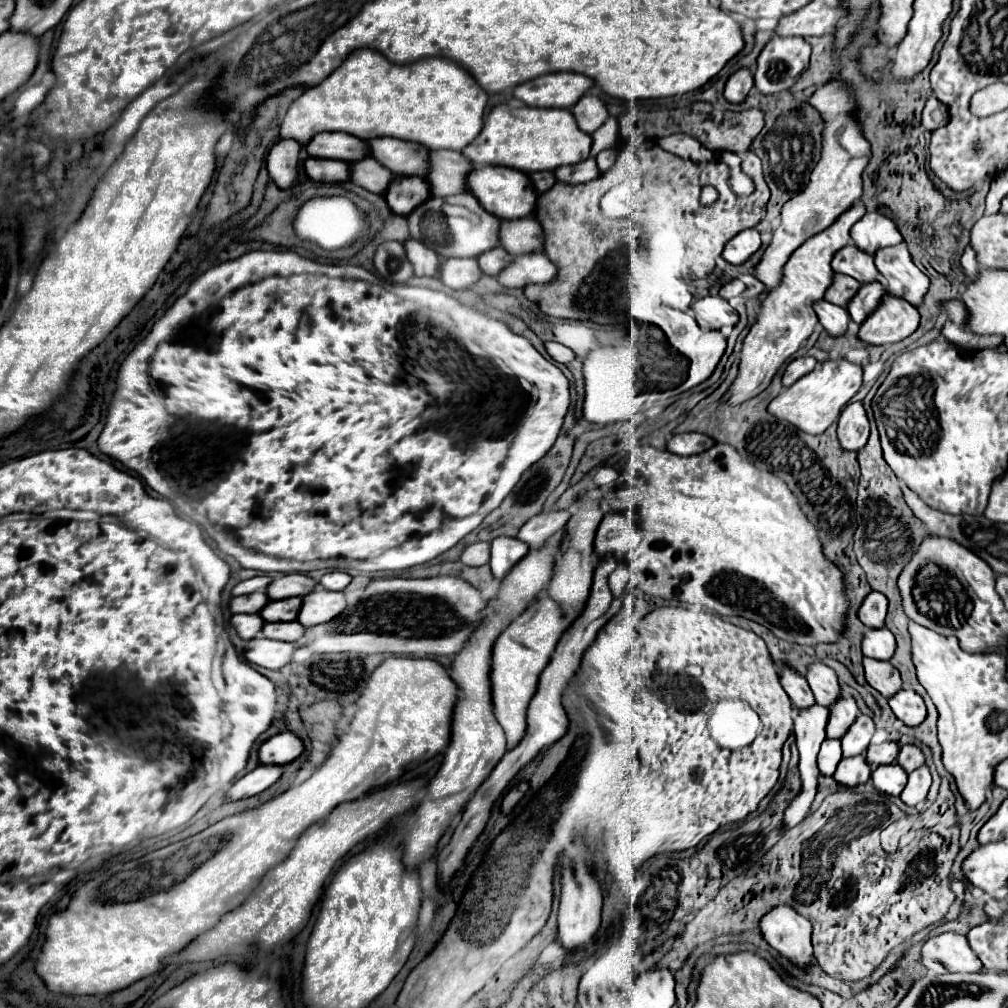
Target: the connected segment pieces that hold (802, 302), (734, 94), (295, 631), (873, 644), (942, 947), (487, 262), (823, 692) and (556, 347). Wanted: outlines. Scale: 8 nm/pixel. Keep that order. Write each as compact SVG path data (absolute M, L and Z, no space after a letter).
M863 203L851 205L845 213L841 213L841 217L837 217L837 221L829 229L813 235L809 241L805 241L805 245L801 245L801 249L797 249L793 253L793 257L789 259L789 263L783 269L781 285L777 289L773 289L761 301L759 321L757 321L757 325L751 327L751 331L747 333L747 337L743 341L739 375L727 393L731 405L737 405L737 403L747 401L749 397L761 393L771 383L777 369L809 339L809 335L813 333L813 327L817 325L817 315L813 313L813 303L817 299L823 299L825 291L833 283L833 275L835 275L835 271L831 267L833 255L839 249L843 249L845 245L849 245L851 227L865 213L867 213L867 209Z
M741 67L737 73L733 73L727 79L725 99L731 101L731 103L741 103L747 97L751 87L753 87L753 75L751 75L749 67Z
M289 621L289 623L267 623L261 635L281 635L281 637L271 637L277 641L299 641L305 635L305 627L299 621Z
M867 629L863 637L863 655L877 659L877 661L889 661L897 649L895 635L885 629Z
M943 933L923 945L923 965L931 973L977 973L983 969L981 959L969 949L967 937Z
M497 247L497 249L491 249L489 253L483 253L479 257L479 267L485 275L497 277L511 261L513 261L513 257L509 257L509 253L505 253L505 249Z
M819 661L809 665L807 681L809 681L809 687L811 687L811 691L815 695L815 701L819 705L831 707L841 697L841 685L837 681L835 671L829 669L827 665L819 663Z
M553 341L545 343L545 349L547 349L549 357L553 357L557 363L571 363L575 359L575 353L561 343L553 343Z

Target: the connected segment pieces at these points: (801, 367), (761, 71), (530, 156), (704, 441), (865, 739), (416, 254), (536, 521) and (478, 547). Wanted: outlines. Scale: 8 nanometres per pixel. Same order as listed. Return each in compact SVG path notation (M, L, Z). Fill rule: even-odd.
M797 357L797 359L793 359L787 365L785 373L783 373L783 387L791 387L803 375L807 375L809 371L813 371L813 367L815 367L815 359L813 357Z
M773 37L757 57L755 87L765 95L791 89L809 65L809 53L811 47L801 37Z
M497 105L485 119L483 131L477 139L463 149L463 155L473 161L475 167L499 165L511 167L523 173L535 171L555 171L561 165L573 165L591 155L591 135L583 133L571 111L567 109L537 109Z
M681 433L669 439L667 449L675 455L699 455L705 449L711 449L715 441L703 433Z
M859 715L857 721L849 727L849 733L845 733L845 737L841 737L841 745L843 745L843 757L855 757L855 755L863 755L869 747L869 741L875 733L875 725L871 721L869 715Z
M409 239L405 243L405 251L407 251L409 261L413 263L417 277L439 277L441 261L439 261L437 253L433 253L433 249L421 245L421 241Z
M559 509L559 511L549 511L549 513L539 513L533 519L529 519L521 529L517 539L525 541L531 549L541 547L551 535L561 531L565 523L569 521L569 511Z
M473 543L469 545L463 555L461 555L461 563L469 565L469 567L481 567L485 563L489 563L489 543Z

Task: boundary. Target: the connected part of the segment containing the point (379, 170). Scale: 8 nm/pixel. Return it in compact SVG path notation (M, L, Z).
M367 157L365 161L357 161L357 165L351 165L351 173L353 173L353 183L379 195L383 195L389 183L393 181L393 173L389 173L389 169L385 169L373 157Z

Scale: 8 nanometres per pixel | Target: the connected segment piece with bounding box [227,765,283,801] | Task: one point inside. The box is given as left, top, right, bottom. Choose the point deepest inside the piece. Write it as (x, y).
(262, 778)

